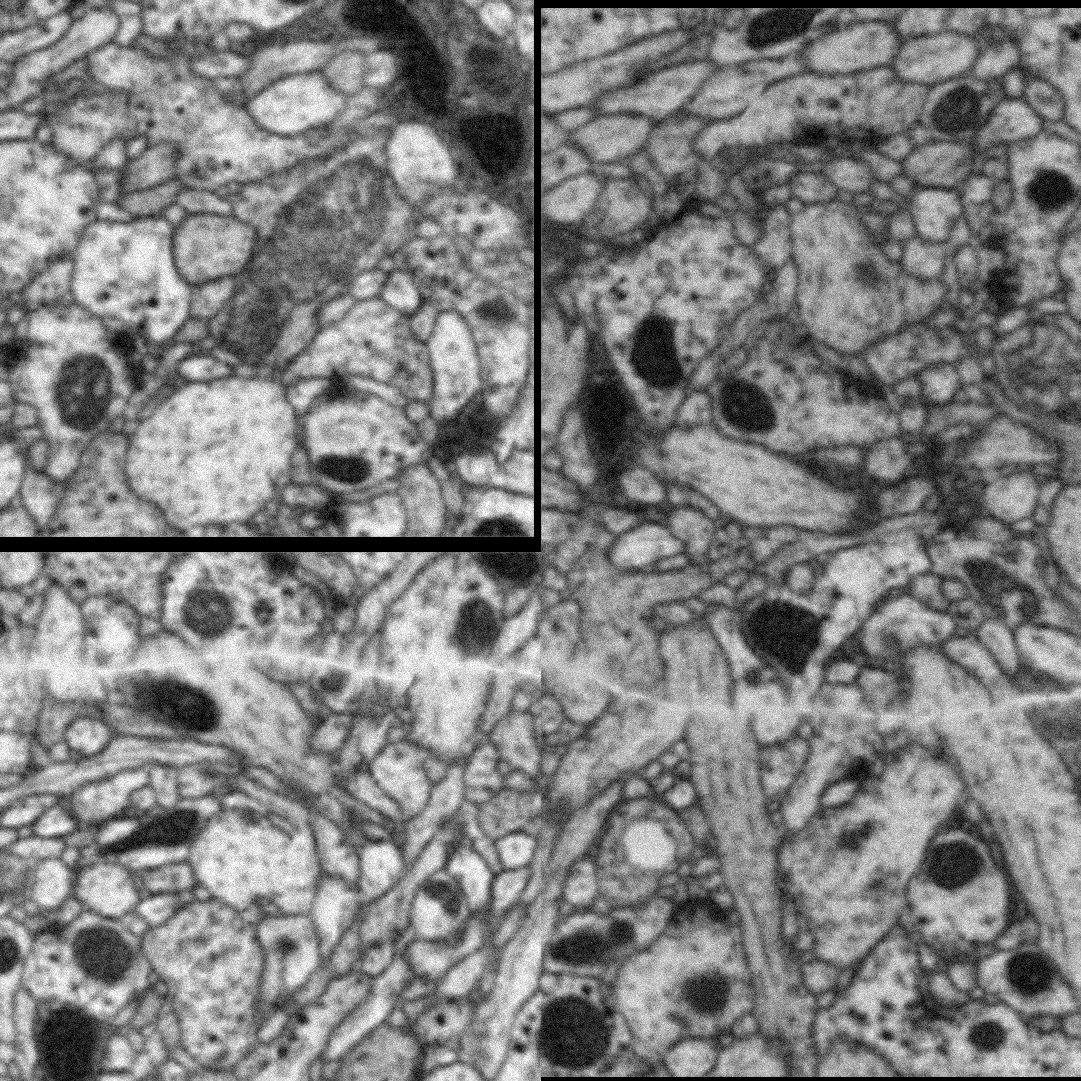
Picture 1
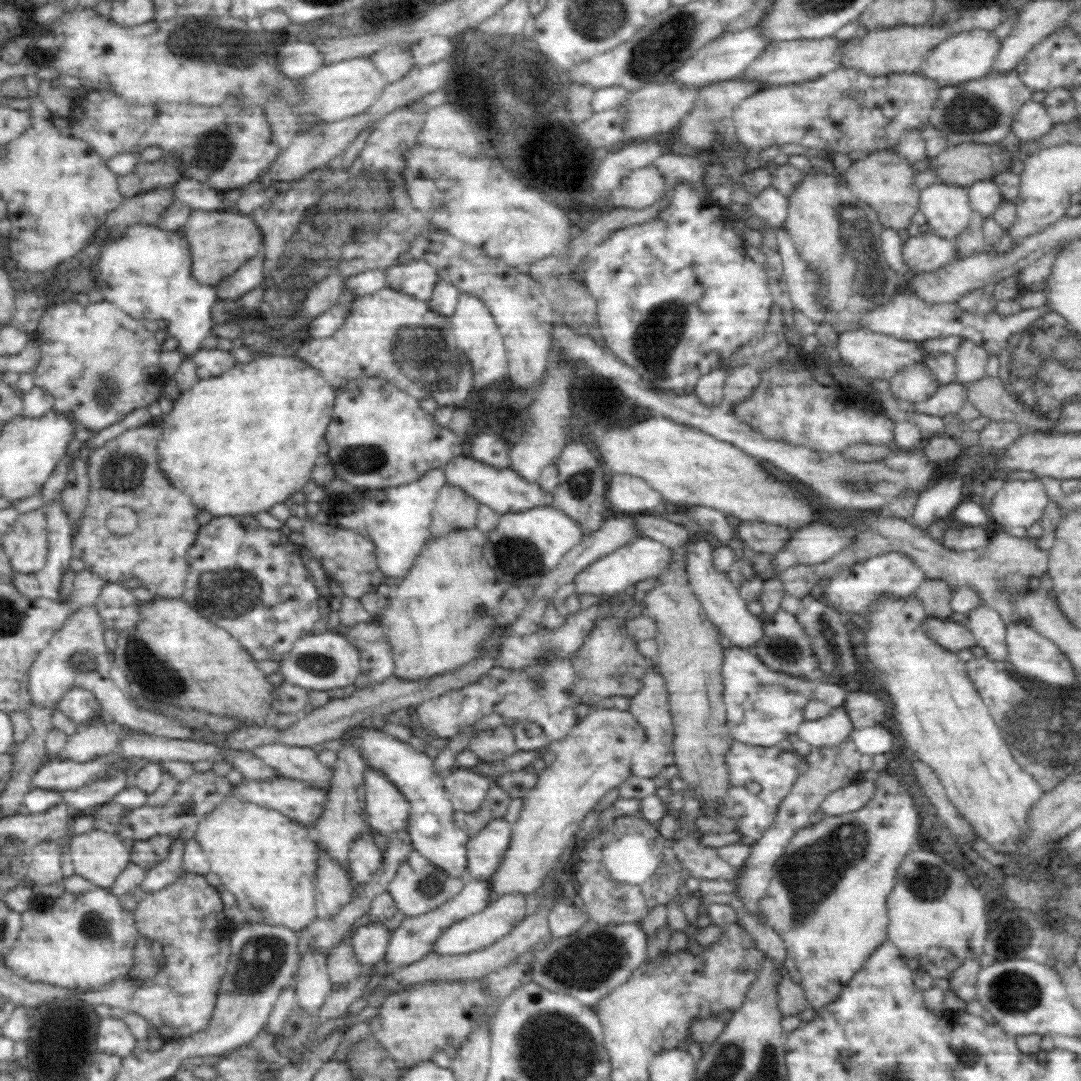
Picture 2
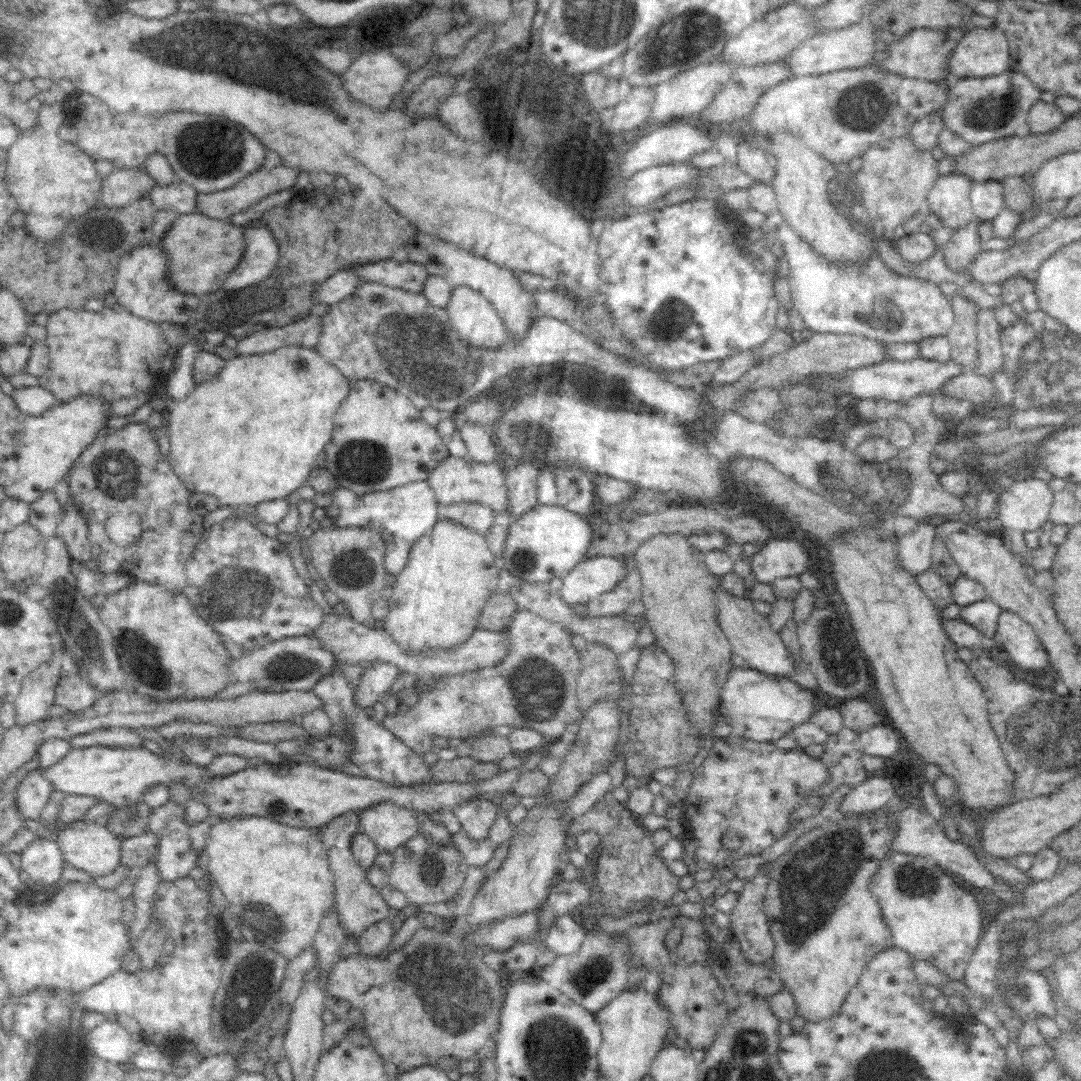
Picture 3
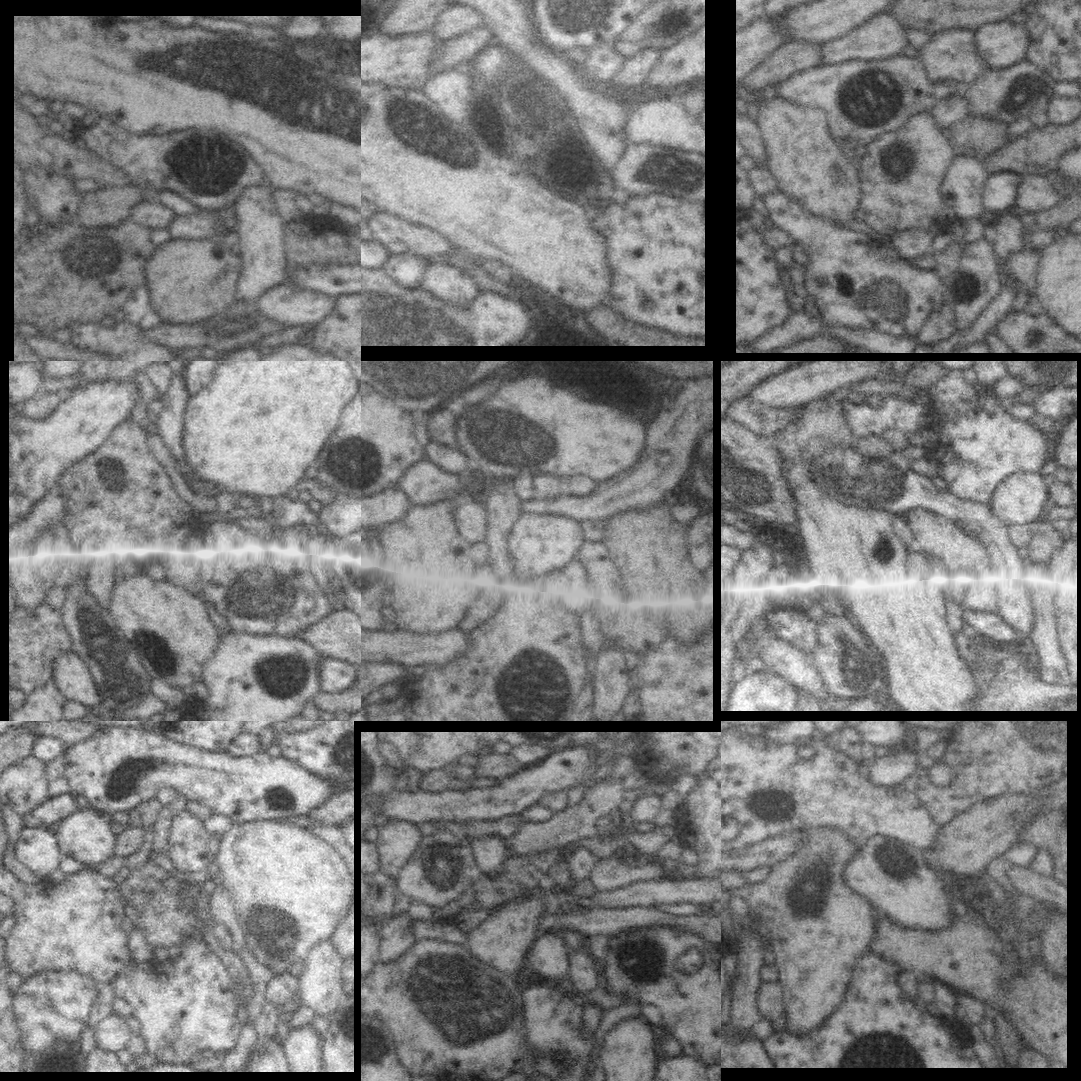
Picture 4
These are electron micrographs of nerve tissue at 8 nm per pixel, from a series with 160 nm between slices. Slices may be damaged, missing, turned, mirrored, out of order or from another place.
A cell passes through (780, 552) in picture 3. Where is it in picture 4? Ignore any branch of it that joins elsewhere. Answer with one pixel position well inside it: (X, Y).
(754, 563)

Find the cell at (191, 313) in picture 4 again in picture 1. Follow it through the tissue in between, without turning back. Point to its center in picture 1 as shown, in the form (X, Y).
(206, 248)

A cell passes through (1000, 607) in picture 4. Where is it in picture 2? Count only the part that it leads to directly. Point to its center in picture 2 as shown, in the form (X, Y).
(1033, 655)

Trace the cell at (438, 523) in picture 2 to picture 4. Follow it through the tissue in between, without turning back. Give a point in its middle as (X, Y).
(470, 516)

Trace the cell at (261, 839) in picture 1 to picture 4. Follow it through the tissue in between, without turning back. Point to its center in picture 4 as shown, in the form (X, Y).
(291, 890)

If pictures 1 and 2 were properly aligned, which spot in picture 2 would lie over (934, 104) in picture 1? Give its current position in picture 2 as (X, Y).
(937, 108)

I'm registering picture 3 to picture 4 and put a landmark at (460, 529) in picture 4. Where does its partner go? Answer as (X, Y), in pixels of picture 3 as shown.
(477, 530)

